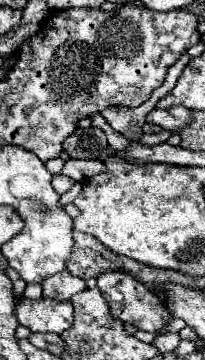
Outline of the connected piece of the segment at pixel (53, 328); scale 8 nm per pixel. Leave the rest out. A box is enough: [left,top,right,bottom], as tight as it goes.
[16,298,74,334]

